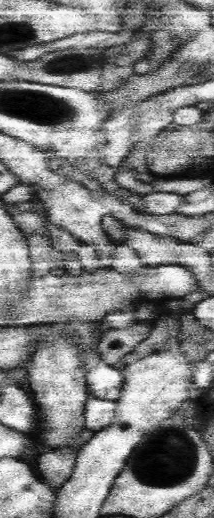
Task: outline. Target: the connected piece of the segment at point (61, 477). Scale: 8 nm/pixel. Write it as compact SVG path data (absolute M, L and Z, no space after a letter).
M53 450L53 452L45 452L37 460L39 476L49 486L59 489L73 474L75 461L76 455L73 451L65 450L65 452L61 452L60 450Z

